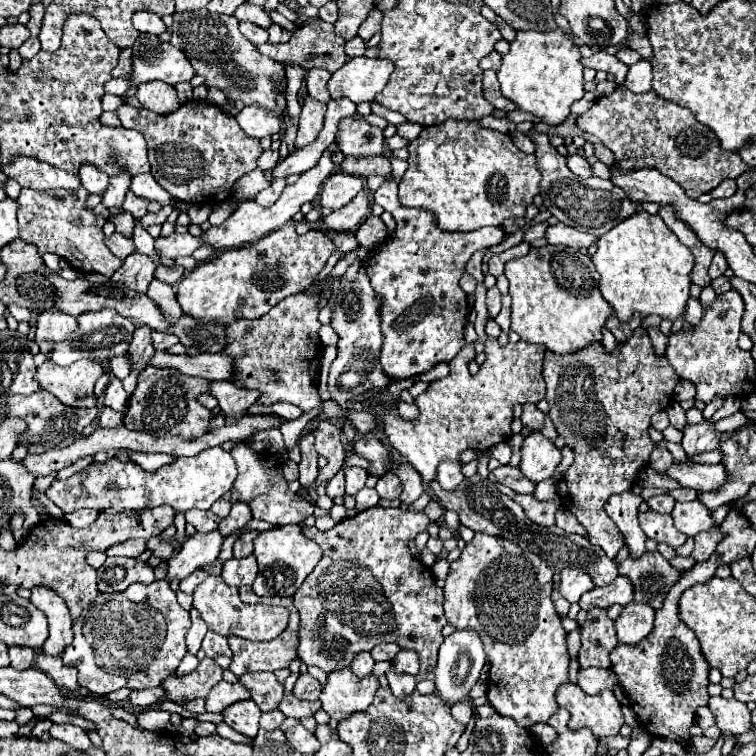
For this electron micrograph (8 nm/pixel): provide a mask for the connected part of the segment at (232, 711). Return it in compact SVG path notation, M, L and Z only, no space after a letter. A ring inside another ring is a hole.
M250 699L250 701L238 701L232 707L222 711L224 721L236 731L242 733L246 737L256 737L258 733L258 721L260 721L260 709L258 705Z

